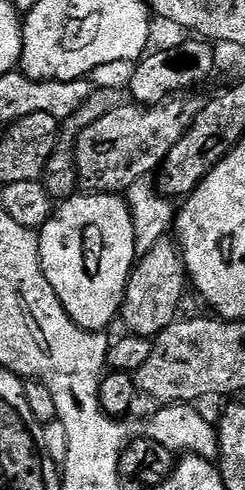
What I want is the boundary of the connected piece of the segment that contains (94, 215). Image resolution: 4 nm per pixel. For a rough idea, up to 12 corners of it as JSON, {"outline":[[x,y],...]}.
{"outline":[[78,192],[38,237],[83,330],[117,321],[138,261],[119,194]]}

